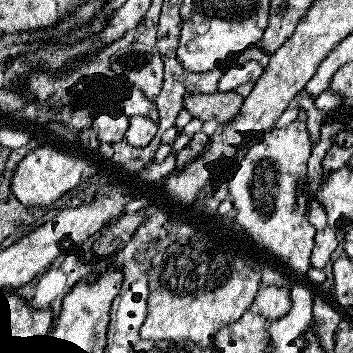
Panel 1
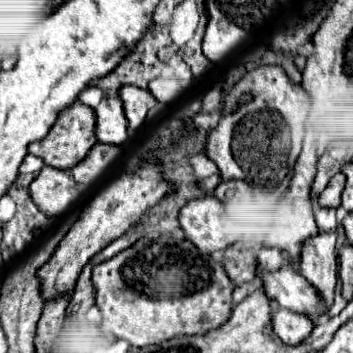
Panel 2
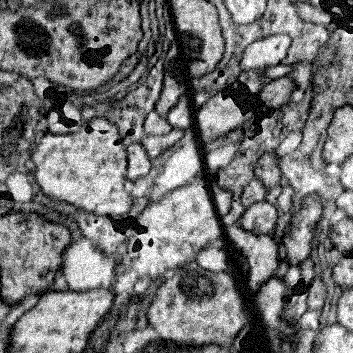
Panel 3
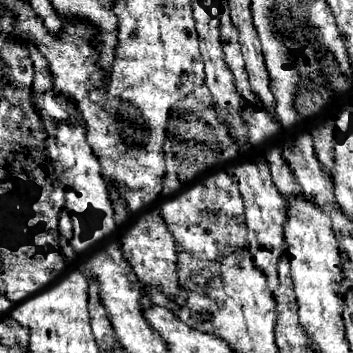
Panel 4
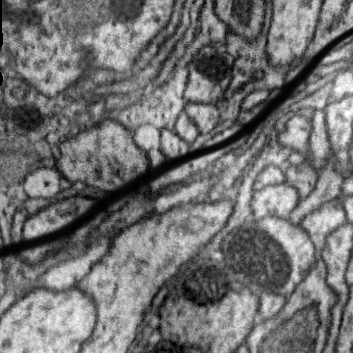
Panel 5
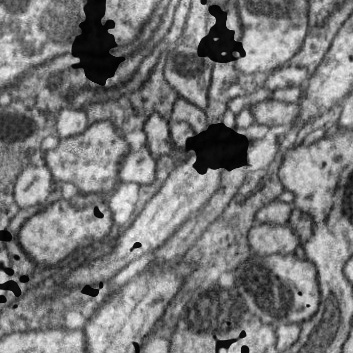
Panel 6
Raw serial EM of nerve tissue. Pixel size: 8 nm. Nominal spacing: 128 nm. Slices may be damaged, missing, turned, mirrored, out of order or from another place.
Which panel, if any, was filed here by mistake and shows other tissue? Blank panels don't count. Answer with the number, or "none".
4

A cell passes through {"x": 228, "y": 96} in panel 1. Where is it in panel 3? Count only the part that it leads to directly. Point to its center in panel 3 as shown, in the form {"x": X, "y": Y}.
{"x": 275, "y": 95}

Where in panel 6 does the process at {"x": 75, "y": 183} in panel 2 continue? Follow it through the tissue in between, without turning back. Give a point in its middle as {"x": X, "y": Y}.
{"x": 50, "y": 235}

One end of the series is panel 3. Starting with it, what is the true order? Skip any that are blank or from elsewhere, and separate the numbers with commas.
3, 5, 6, 1, 2

